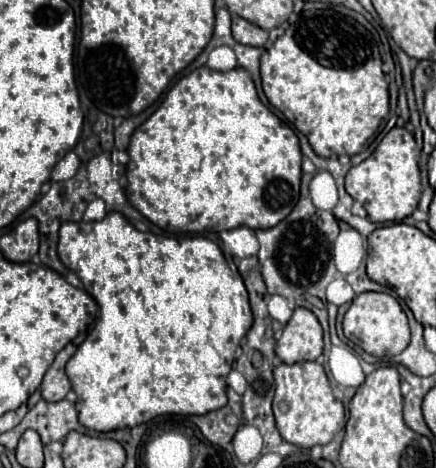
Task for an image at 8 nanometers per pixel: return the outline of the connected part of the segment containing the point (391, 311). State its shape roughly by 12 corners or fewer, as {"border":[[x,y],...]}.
{"border":[[383,292],[353,298],[343,334],[373,356],[409,344],[407,314]]}

